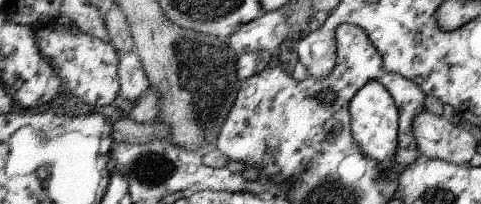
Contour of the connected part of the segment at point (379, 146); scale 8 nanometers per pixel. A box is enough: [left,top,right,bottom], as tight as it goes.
[350,81,403,171]

